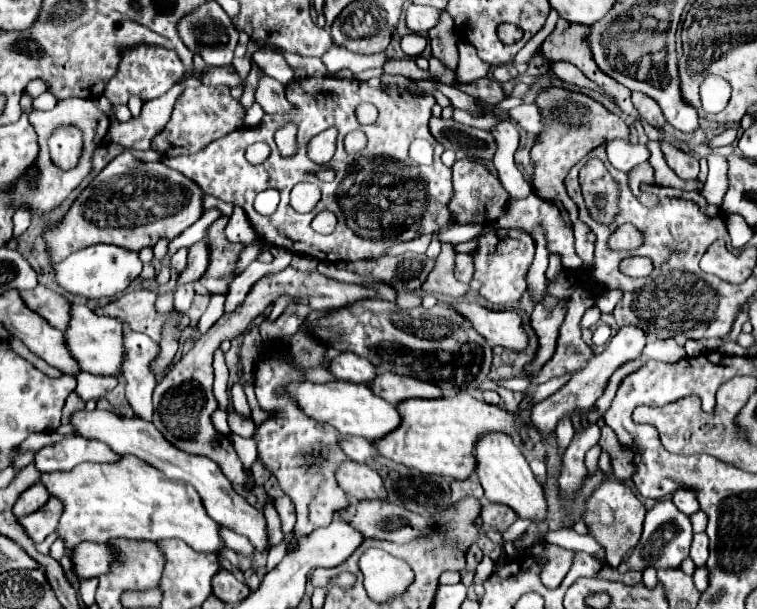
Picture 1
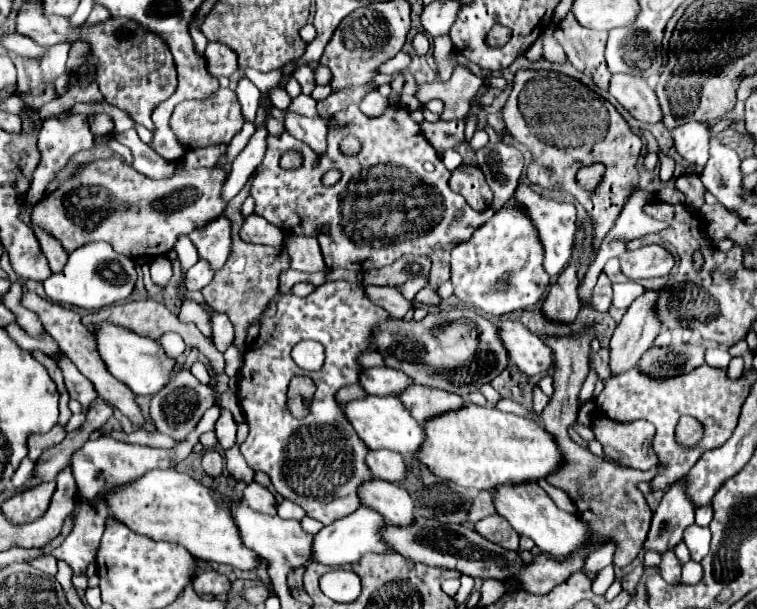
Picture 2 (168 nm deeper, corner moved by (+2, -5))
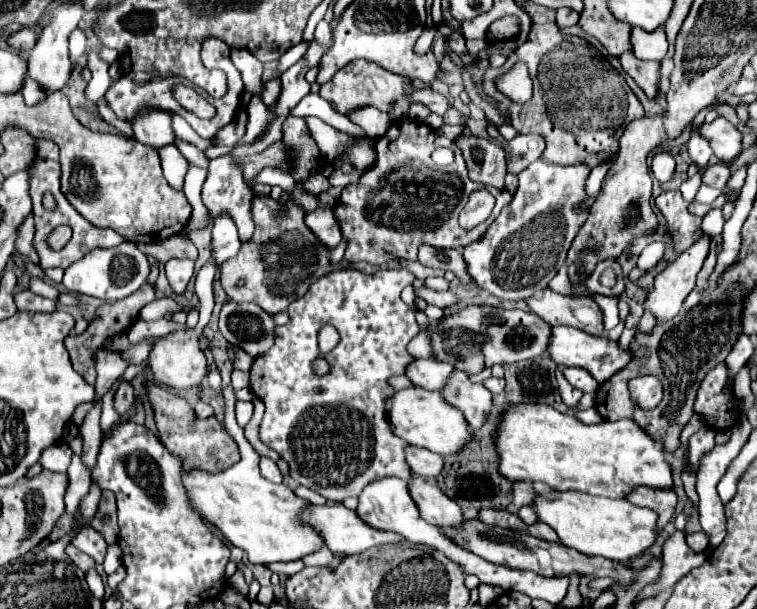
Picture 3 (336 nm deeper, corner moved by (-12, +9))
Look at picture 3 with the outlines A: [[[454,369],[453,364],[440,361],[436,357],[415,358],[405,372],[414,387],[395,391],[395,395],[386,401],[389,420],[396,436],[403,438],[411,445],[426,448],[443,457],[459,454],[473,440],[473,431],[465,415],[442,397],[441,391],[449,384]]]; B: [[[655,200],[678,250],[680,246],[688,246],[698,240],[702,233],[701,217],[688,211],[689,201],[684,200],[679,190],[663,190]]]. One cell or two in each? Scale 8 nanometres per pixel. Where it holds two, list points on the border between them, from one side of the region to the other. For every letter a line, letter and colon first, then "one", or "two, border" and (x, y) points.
A: two, border (414, 387), (418, 386), (440, 391)
B: one

